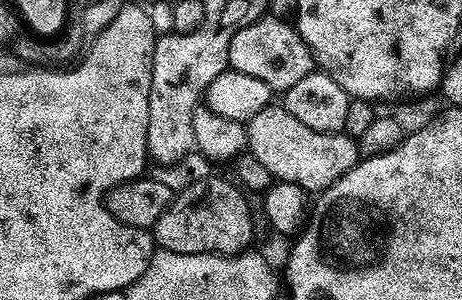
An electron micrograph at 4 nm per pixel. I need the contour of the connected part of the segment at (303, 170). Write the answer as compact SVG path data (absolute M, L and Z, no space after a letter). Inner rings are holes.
M279 103L267 105L257 115L253 115L253 119L246 122L246 127L247 149L254 157L261 159L261 164L269 167L272 178L275 181L293 183L311 195L328 189L337 178L344 177L361 160L359 142L356 138L347 136L346 132L322 133L321 131L312 131L310 127L305 127L305 123L293 119L293 115L289 115L289 111Z

